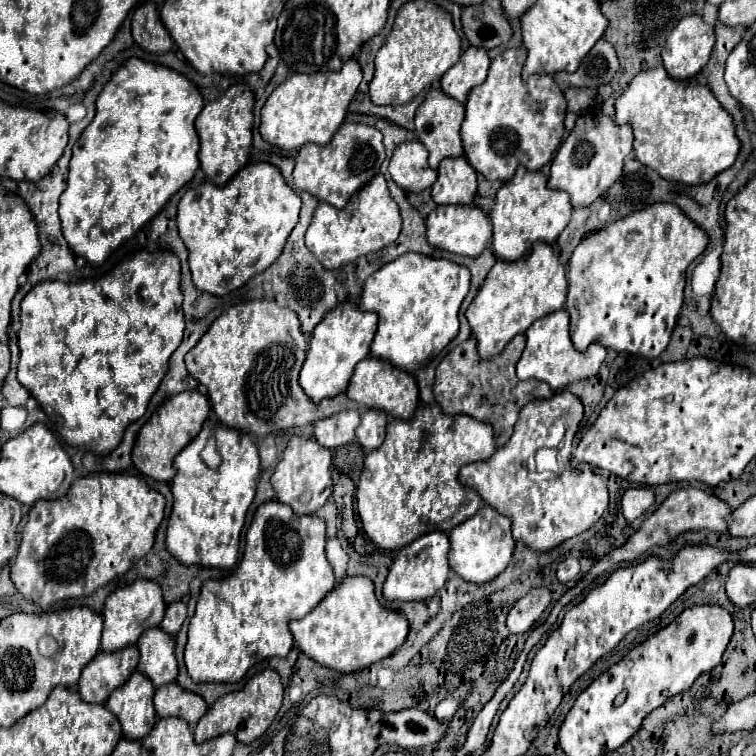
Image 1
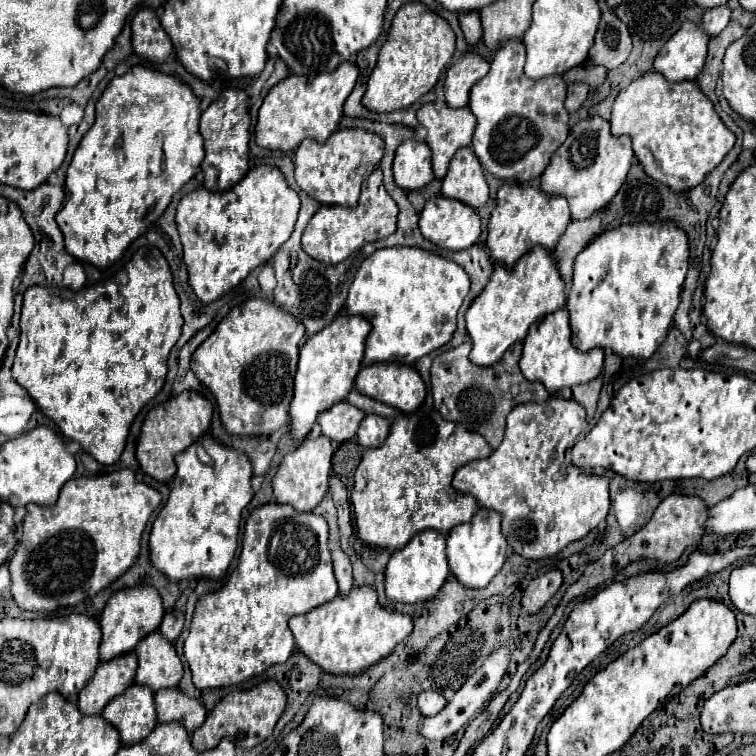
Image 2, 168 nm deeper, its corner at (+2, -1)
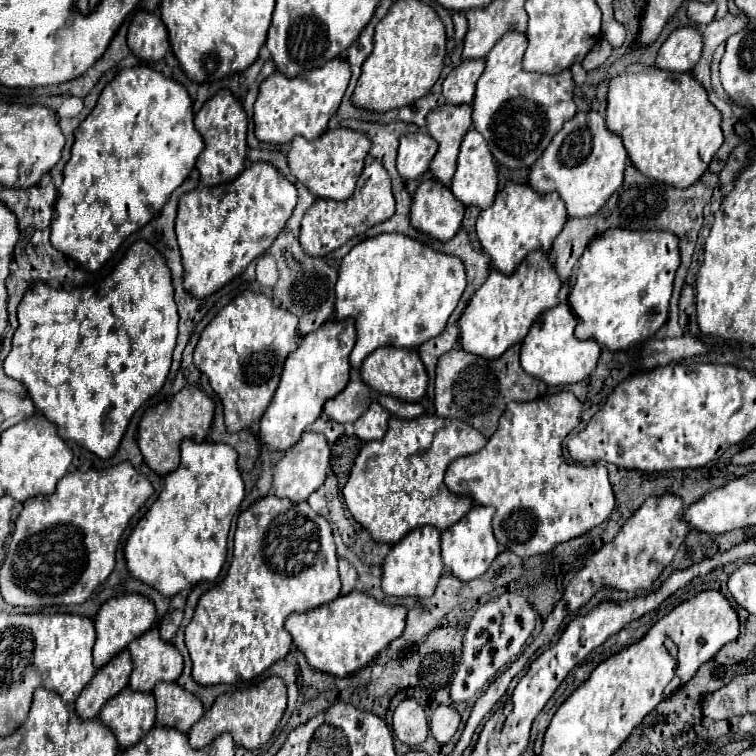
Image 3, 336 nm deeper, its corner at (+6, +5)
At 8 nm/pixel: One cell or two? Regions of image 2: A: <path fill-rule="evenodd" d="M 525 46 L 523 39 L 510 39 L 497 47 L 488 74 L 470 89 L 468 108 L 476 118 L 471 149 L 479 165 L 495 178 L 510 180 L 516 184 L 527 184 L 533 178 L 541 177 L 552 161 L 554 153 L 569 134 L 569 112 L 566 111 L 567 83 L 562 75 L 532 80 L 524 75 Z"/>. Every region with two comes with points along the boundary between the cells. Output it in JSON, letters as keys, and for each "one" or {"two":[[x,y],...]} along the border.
{"A":"one"}

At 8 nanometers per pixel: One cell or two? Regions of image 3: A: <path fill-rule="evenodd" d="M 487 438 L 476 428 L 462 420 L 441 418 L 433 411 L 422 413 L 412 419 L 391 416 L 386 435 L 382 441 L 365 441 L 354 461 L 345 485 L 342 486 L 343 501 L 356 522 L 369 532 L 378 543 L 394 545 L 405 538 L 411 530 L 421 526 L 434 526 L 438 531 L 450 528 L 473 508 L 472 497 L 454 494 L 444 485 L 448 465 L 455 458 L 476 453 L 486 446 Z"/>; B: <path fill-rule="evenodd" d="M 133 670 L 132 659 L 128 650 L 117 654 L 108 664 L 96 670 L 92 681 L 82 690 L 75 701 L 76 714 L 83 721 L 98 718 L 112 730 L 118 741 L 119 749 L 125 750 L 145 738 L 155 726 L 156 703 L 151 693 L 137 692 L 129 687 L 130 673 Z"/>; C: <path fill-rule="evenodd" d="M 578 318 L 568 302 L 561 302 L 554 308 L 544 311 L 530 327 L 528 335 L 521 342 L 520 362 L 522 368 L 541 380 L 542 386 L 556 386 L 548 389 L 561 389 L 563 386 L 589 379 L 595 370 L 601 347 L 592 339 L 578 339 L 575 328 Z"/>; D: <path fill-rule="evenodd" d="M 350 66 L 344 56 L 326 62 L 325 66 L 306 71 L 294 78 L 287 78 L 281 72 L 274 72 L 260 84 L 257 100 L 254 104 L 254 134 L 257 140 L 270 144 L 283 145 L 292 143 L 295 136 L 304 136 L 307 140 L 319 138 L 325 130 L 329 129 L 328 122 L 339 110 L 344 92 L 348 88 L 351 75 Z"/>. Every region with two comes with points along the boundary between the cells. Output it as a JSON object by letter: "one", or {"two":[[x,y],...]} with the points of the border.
{"A":"one","B":{"two":[[128,687],[124,687],[111,698],[99,710],[97,716]]},"C":"one","D":"one"}

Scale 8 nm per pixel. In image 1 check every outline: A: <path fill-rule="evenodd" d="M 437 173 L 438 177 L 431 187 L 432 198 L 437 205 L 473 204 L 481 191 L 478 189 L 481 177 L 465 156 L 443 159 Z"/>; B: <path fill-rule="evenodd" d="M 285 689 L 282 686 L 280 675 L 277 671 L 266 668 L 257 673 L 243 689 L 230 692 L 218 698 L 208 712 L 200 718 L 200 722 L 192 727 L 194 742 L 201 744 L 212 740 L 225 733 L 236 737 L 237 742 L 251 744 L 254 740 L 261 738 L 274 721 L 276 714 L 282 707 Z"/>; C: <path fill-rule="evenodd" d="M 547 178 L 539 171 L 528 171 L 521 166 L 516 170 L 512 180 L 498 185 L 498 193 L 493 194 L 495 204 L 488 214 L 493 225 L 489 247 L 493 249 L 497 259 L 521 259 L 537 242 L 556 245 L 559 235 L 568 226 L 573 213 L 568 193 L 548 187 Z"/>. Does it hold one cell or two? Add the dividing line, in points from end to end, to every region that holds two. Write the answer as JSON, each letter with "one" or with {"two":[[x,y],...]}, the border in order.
{"A":"one","B":"one","C":"one"}

